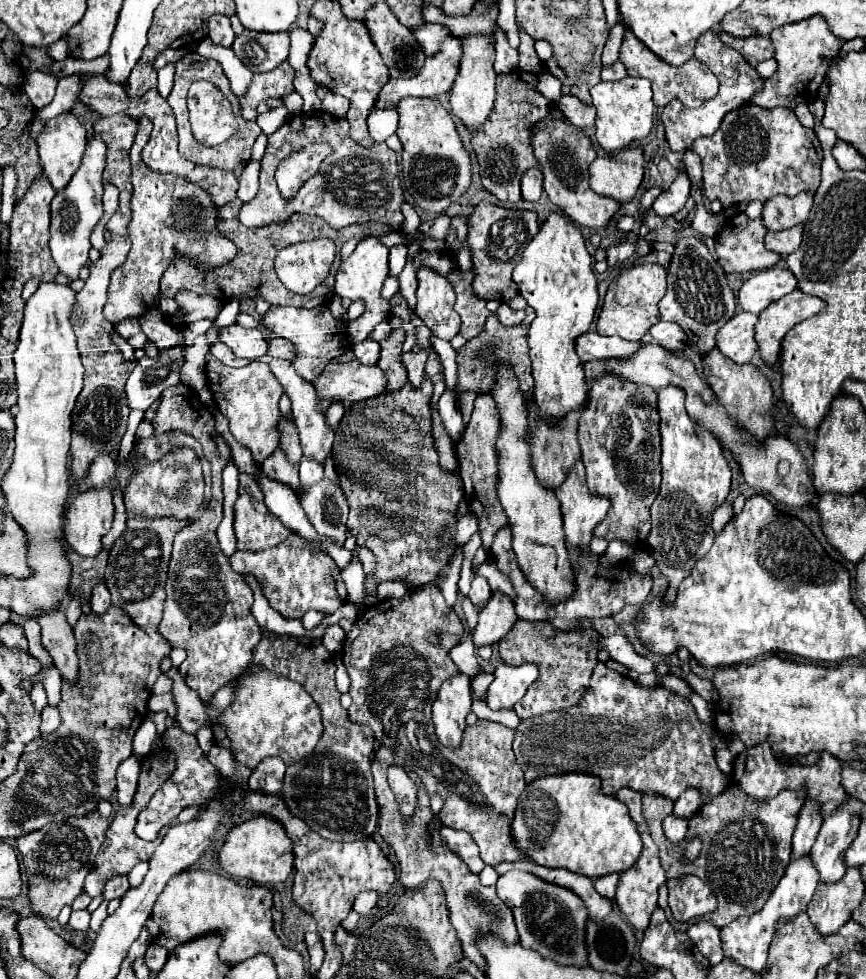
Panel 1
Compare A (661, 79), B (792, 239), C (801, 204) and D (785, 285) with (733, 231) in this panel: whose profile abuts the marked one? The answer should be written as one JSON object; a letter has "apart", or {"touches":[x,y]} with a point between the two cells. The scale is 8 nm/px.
{"A":"apart","B":{"touches":[769,249]},"C":{"touches":[764,223]},"D":{"touches":[763,269]}}

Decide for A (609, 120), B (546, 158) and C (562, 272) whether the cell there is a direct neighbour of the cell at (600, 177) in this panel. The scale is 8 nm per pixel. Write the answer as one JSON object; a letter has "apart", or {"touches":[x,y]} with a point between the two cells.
{"A":{"touches":[625,147]},"B":{"touches":[595,191]},"C":"apart"}

